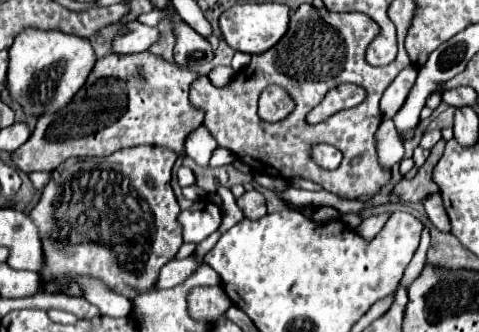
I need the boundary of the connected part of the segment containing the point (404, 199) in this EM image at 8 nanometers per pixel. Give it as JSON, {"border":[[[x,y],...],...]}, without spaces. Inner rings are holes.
{"border":[[[441,139],[433,149],[431,149],[431,155],[429,159],[425,161],[425,165],[419,169],[419,173],[415,175],[415,179],[411,181],[399,181],[395,187],[393,187],[393,195],[399,197],[401,203],[417,203],[417,201],[423,201],[427,199],[429,195],[435,195],[439,193],[439,185],[435,185],[433,177],[431,177],[431,171],[433,167],[437,165],[439,157],[443,155],[443,149],[445,149],[445,141]]]}

